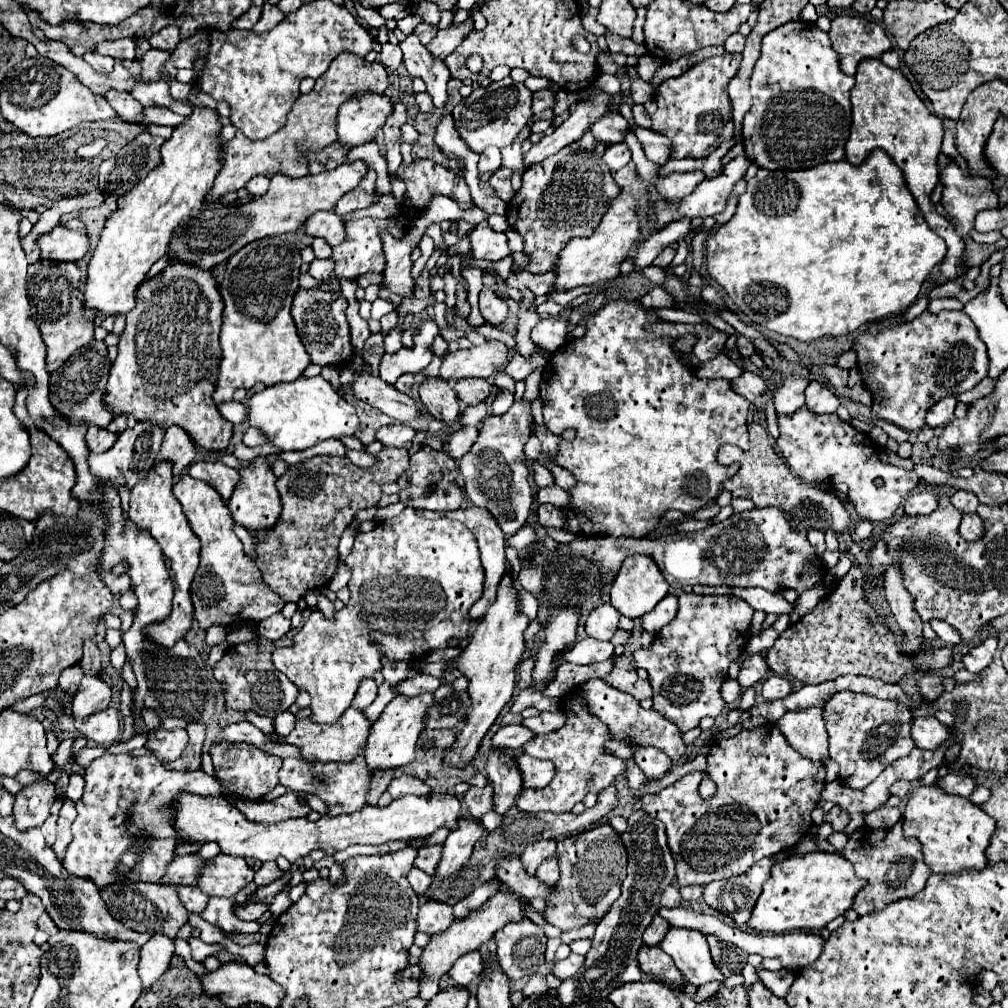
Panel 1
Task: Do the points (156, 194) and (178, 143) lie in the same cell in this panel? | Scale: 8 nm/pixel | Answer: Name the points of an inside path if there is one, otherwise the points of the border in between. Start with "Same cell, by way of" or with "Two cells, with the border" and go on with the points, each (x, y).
Same cell, by way of (172, 169)

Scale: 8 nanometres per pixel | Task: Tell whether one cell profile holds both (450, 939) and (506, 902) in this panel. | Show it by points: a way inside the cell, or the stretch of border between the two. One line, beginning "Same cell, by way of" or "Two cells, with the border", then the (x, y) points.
Same cell, by way of (481, 925)

